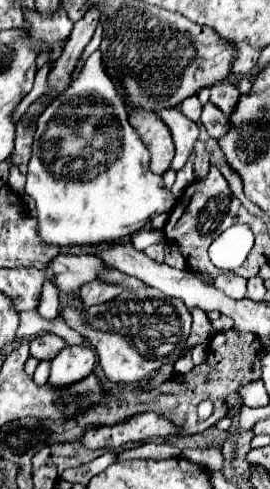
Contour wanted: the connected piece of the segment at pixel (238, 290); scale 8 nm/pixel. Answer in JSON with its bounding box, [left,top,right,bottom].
[186,267,246,299]

